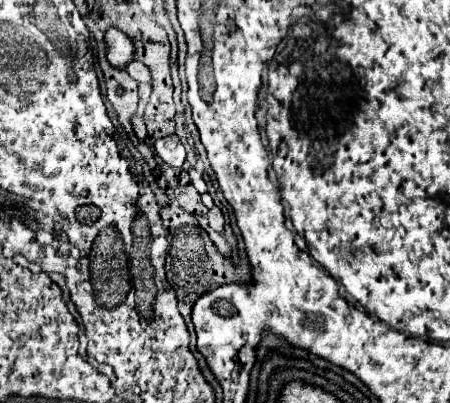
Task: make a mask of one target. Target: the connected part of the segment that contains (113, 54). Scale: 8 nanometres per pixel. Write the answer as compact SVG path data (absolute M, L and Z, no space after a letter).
M117 28L107 30L105 42L107 42L107 48L109 48L107 58L115 68L123 68L129 60L135 58L133 56L133 44L121 30L117 30Z

